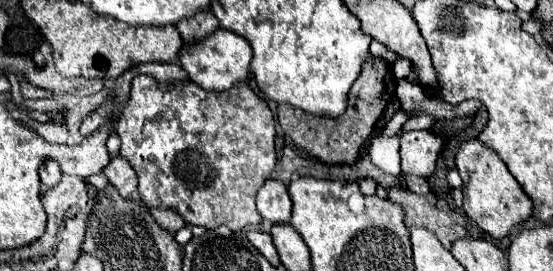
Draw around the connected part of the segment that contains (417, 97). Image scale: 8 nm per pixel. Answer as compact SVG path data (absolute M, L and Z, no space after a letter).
M399 80L397 82L395 96L401 102L401 110L405 114L409 114L411 118L427 114L427 116L433 116L435 120L443 120L443 118L445 120L455 120L459 116L475 114L477 108L481 106L477 100L465 100L465 102L461 102L457 106L451 106L447 102L427 98L423 94L423 88L419 84L409 82L409 80Z

